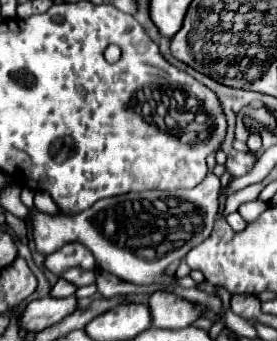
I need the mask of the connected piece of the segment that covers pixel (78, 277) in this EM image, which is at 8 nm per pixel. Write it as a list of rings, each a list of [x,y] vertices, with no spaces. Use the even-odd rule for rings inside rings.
[[[75,269],[75,271],[67,271],[65,275],[61,275],[65,279],[69,279],[71,283],[75,283],[77,287],[83,287],[83,285],[91,285],[95,283],[95,271],[83,271],[83,269]]]

